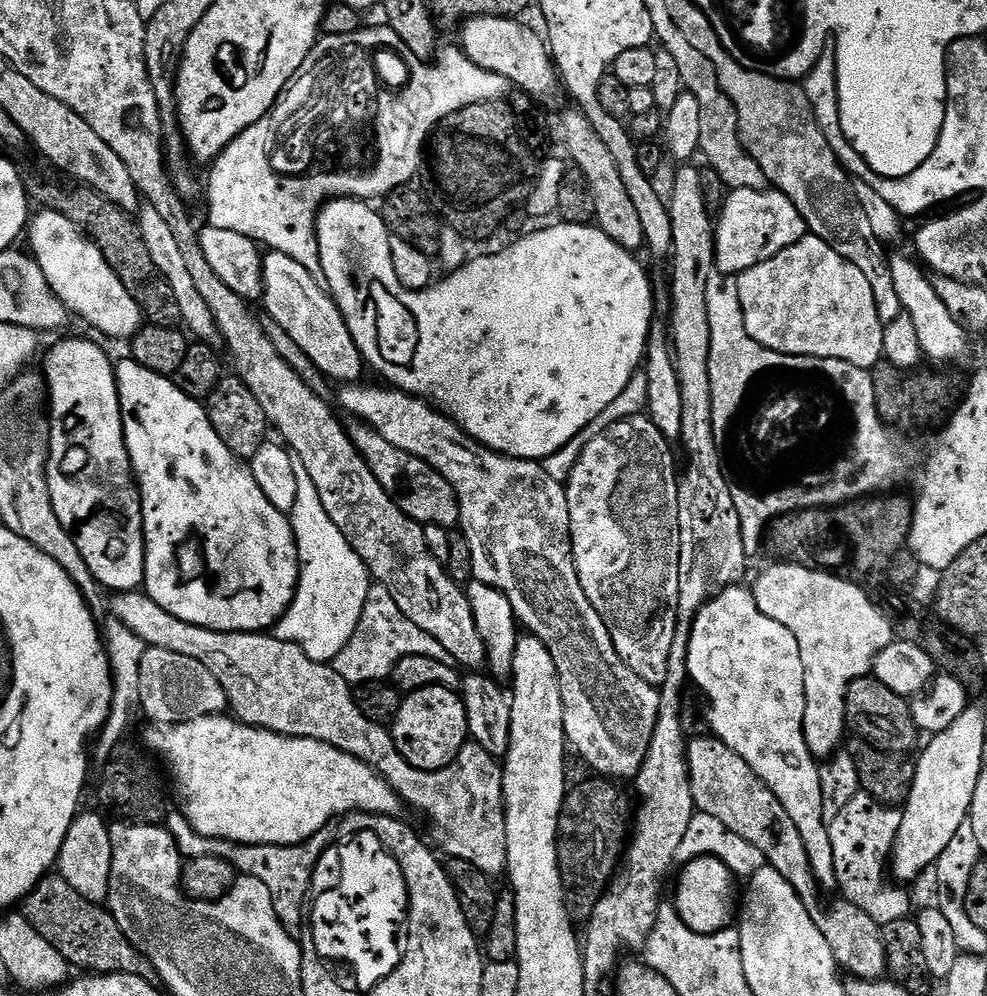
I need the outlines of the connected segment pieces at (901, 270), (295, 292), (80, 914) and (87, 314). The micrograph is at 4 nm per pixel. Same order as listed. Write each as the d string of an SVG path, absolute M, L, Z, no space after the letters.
M889 257L889 272L900 307L911 321L918 336L921 353L936 362L962 359L968 348L967 331L959 325L937 298L930 280L918 272L904 257Z
M269 251L267 255L263 257L262 260L262 277L264 279L264 286L262 291L262 305L264 304L264 308L268 311L268 316L273 320L274 323L277 324L278 327L281 328L282 331L288 332L288 336L293 340L294 343L297 344L298 347L301 348L302 351L308 355L308 360L313 364L314 367L317 368L320 372L325 372L326 375L329 376L332 380L352 380L348 382L356 382L356 380L360 376L360 368L362 369L362 361L360 359L360 352L356 348L356 343L352 341L352 335L348 333L347 326L344 325L344 318L340 315L340 311L336 309L335 304L332 302L332 297L329 295L327 291L319 283L315 284L312 279L314 279L313 273L306 271L302 266L298 266L298 262L294 262L292 258L282 254L281 252Z
M49 874L28 893L22 901L22 915L62 954L73 969L81 968L84 974L107 974L109 972L141 971L142 957L140 951L114 927L109 913L101 910L89 900L84 900L59 875Z
M40 210L37 213L27 225L26 239L32 243L31 255L38 262L53 294L64 303L73 317L81 316L102 335L124 341L135 336L142 327L140 307L130 303L126 286L122 286L118 274L110 270L98 246L60 212Z

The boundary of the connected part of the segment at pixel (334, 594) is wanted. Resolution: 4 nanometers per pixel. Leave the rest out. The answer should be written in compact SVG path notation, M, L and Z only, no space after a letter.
M298 474L295 478L295 502L288 521L297 544L299 576L291 606L277 620L272 634L280 641L298 645L311 661L328 664L356 632L372 579L368 568L326 514L314 482L306 475Z

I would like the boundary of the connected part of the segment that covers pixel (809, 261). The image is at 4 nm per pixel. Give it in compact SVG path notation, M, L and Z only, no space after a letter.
M806 234L794 246L740 273L734 281L749 337L770 351L790 356L844 359L854 366L869 370L885 355L885 325L880 323L866 274L862 274L858 266L839 256L829 244L822 242L822 238Z

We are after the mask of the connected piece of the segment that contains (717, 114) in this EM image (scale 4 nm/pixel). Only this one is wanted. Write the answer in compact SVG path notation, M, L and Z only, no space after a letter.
M681 47L681 52L675 53L676 67L680 70L680 83L687 91L692 93L692 96L698 102L700 107L700 117L698 118L698 134L700 135L700 146L698 149L699 155L704 155L704 164L710 167L720 176L721 181L725 185L735 185L737 188L758 188L763 189L766 181L762 170L755 164L747 152L741 150L740 140L736 134L736 114L735 110L728 100L726 94L721 92L720 86L717 82L717 77L713 72L713 67L707 59L701 58L689 47Z

